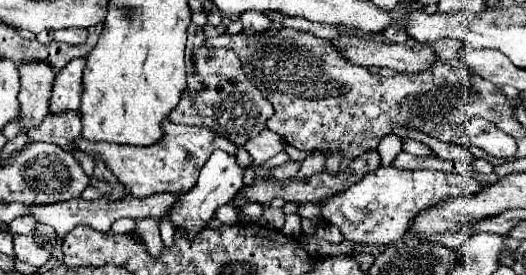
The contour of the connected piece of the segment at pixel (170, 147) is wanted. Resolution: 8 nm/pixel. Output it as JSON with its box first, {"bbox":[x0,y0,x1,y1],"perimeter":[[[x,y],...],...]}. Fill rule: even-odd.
{"bbox":[73,120,237,198],"perimeter":[[[169,120],[161,122],[163,138],[157,144],[151,146],[127,146],[127,144],[109,144],[109,142],[89,142],[83,136],[73,140],[73,148],[79,152],[85,152],[95,162],[103,162],[107,170],[111,170],[119,184],[129,190],[131,196],[145,198],[159,192],[189,192],[199,176],[199,170],[207,162],[209,154],[213,150],[225,150],[229,154],[235,154],[237,146],[229,142],[227,138],[221,138],[213,134],[213,130],[203,126],[181,126],[173,124]]]}

